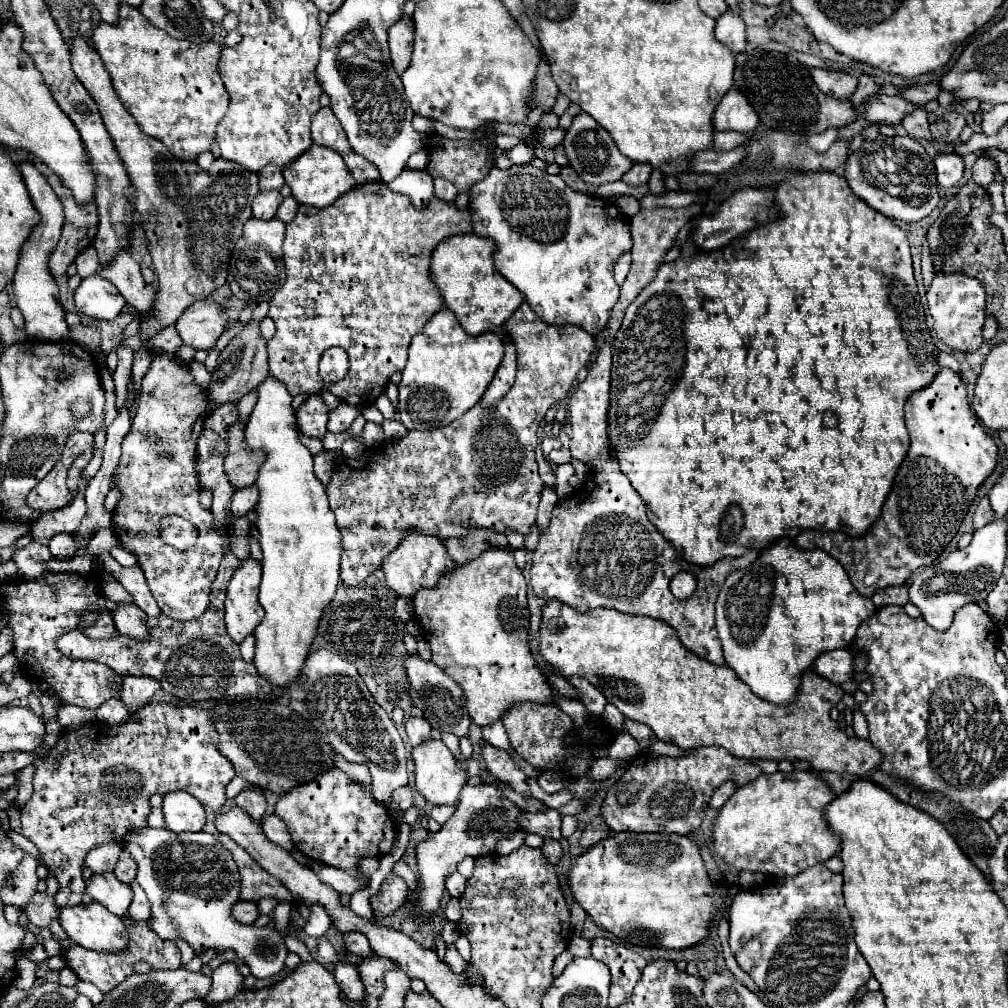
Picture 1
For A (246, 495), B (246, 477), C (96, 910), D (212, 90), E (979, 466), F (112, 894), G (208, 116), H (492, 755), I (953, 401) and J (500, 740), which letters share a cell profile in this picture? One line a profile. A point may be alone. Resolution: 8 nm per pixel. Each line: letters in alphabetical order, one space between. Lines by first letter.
A
B
C
D G
E I
F
H
J

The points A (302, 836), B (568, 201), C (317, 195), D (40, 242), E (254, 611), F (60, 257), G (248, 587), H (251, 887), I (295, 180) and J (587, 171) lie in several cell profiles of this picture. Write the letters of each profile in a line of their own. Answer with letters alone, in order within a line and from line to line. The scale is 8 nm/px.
A
B
C I
D
E G
F
H
J

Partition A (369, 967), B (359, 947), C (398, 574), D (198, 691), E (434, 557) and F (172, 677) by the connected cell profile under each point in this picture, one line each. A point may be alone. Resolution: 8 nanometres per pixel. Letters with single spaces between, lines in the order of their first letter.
A
B
C E
D F

